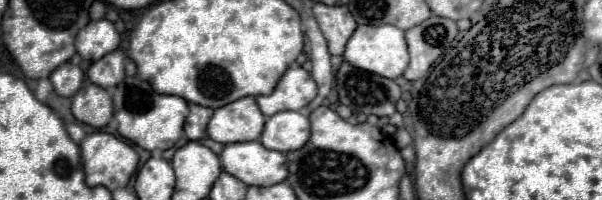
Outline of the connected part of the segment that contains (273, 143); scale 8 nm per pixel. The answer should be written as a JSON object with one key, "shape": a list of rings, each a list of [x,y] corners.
{"shape":[[[282,111],[266,119],[260,143],[266,149],[288,153],[302,147],[308,137],[310,137],[308,117],[298,111]]]}

